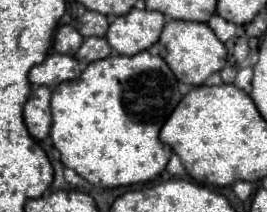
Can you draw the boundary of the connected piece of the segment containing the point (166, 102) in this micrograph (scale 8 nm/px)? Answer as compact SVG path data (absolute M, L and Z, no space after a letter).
M148 50L134 56L112 54L110 58L92 62L78 80L62 82L52 90L50 138L60 152L62 164L76 170L94 186L112 189L147 184L162 173L172 156L172 148L162 144L158 134L178 102L178 80L160 56L152 56Z

